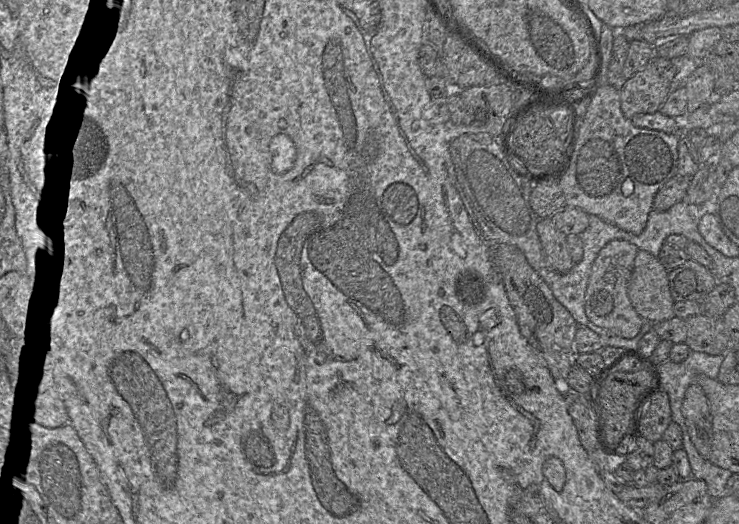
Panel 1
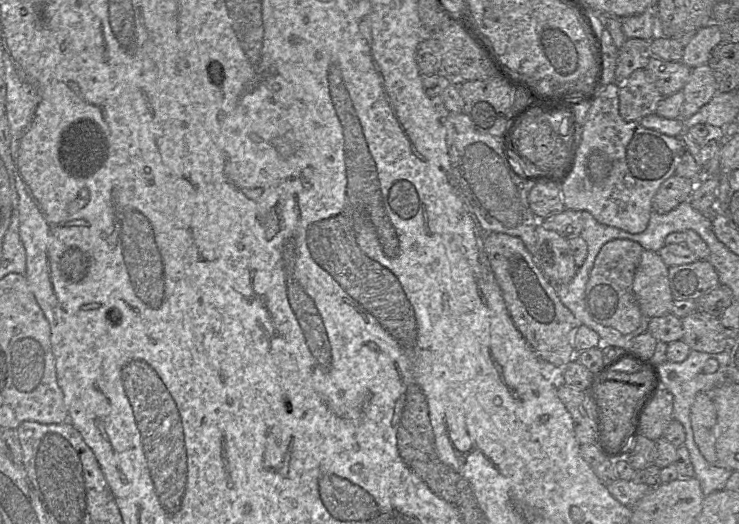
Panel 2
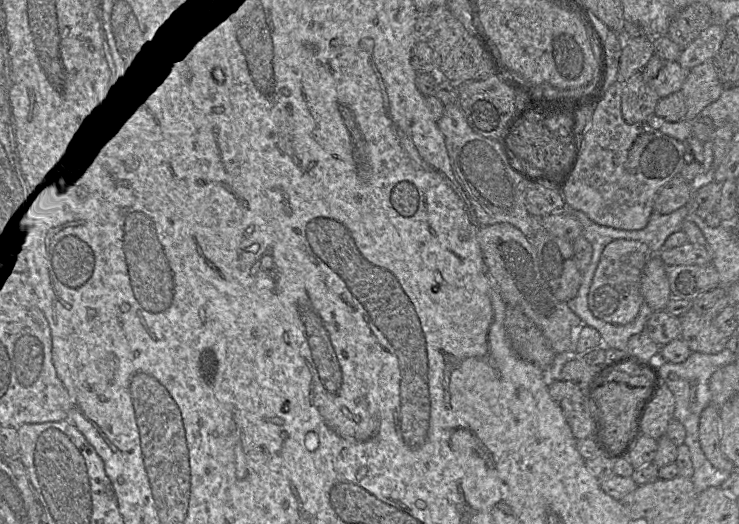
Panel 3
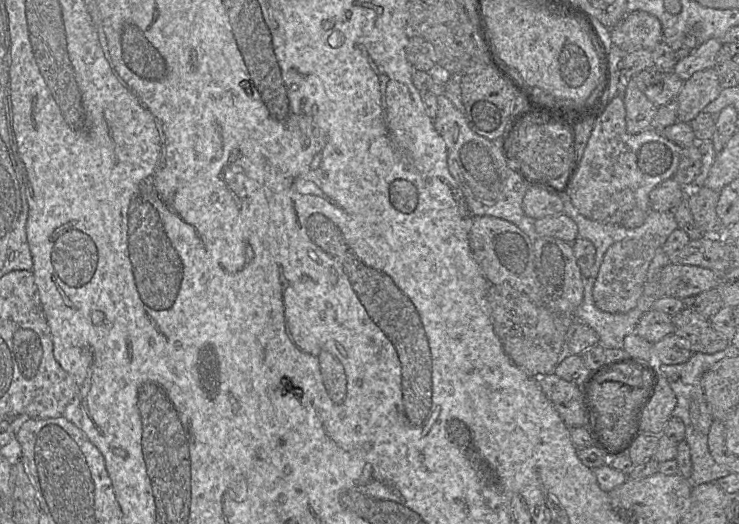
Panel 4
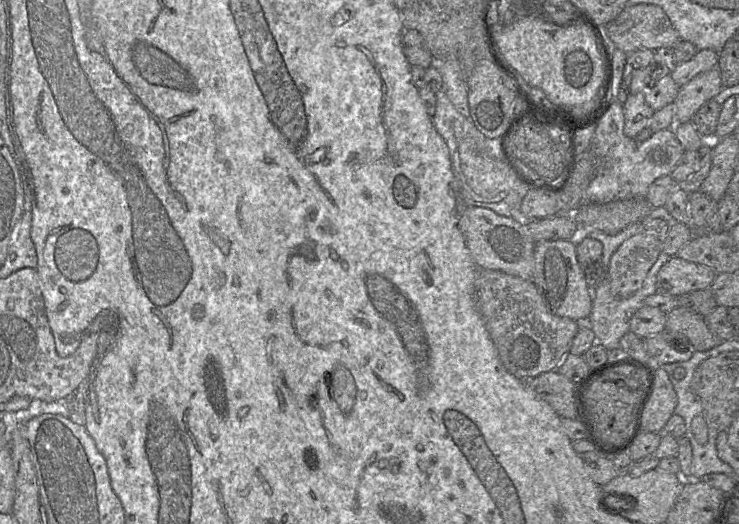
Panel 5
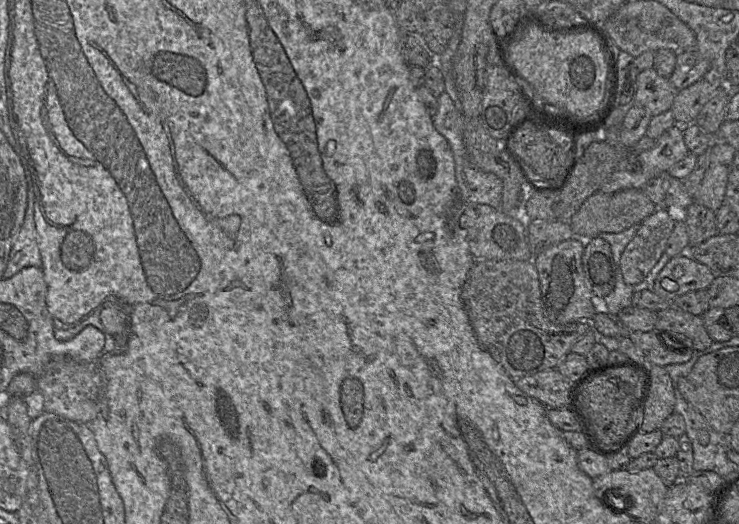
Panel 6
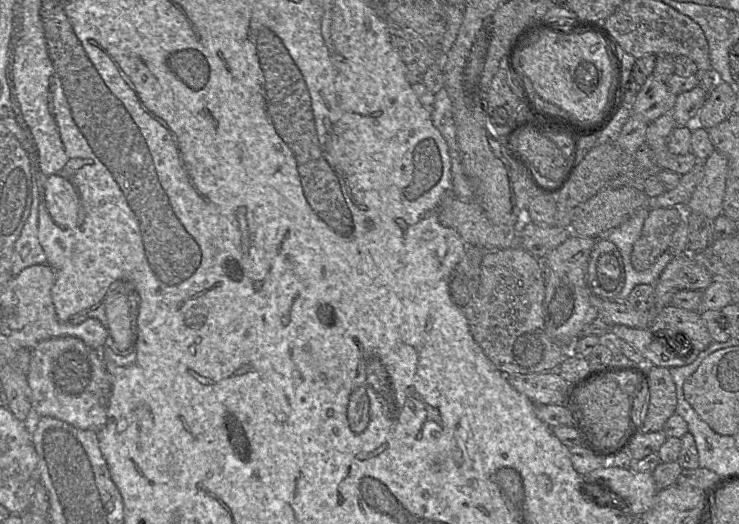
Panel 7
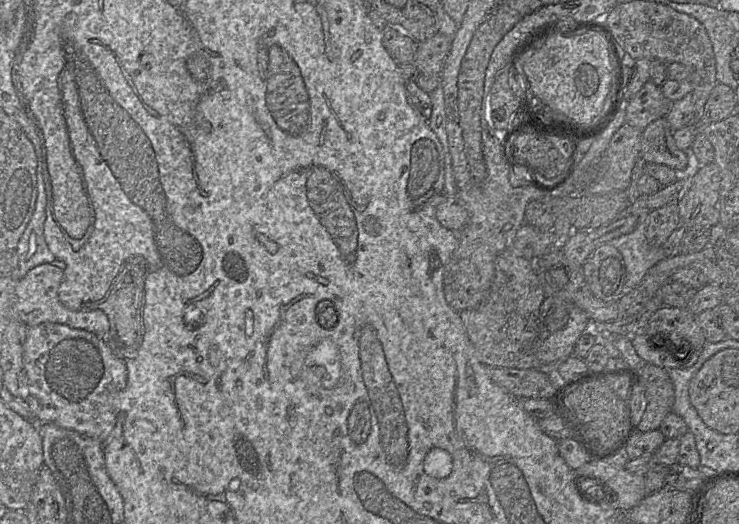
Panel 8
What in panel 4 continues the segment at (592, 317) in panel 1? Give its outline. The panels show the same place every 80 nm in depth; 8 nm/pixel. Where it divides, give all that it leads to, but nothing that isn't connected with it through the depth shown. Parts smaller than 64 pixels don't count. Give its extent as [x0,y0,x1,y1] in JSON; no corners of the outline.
[593,233,660,314]

